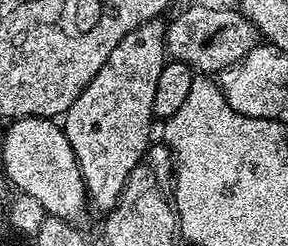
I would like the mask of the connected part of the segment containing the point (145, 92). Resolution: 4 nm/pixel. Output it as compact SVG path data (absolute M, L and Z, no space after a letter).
M152 21L121 37L117 49L109 53L109 61L97 69L97 77L89 81L81 97L62 116L61 126L69 145L73 145L90 206L102 213L117 205L129 173L152 142L153 92L165 62L164 34L164 24Z

